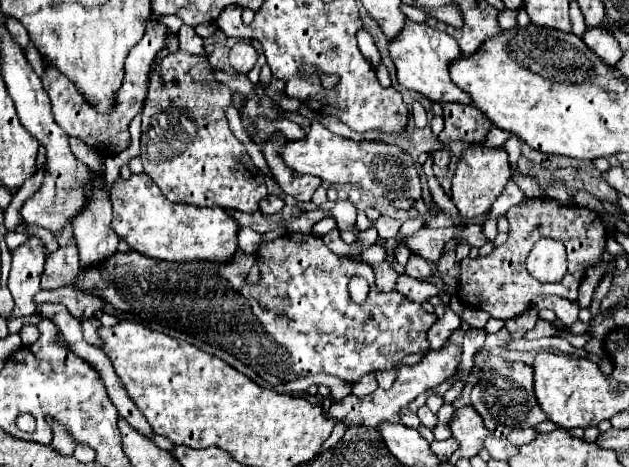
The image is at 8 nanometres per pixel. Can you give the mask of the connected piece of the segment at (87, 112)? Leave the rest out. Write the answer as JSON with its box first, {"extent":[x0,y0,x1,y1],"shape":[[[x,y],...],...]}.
{"extent":[41,21,179,155],"shape":[[[147,21],[145,23],[145,35],[143,39],[129,51],[127,59],[125,59],[125,75],[123,75],[123,85],[119,87],[119,91],[115,93],[115,101],[113,101],[113,109],[107,115],[97,113],[87,101],[85,97],[77,91],[77,87],[61,73],[55,69],[53,63],[49,63],[47,59],[43,59],[45,63],[45,73],[41,77],[43,81],[43,89],[47,91],[49,99],[51,99],[51,111],[55,117],[55,123],[65,129],[67,135],[79,137],[83,143],[87,143],[89,147],[93,147],[95,151],[99,151],[99,141],[101,143],[101,151],[105,151],[107,155],[115,155],[121,153],[125,147],[129,147],[129,123],[131,119],[141,113],[145,99],[147,99],[147,87],[149,87],[149,75],[151,75],[151,65],[157,57],[157,53],[161,49],[167,49],[169,53],[175,53],[179,49],[179,41],[177,35],[169,33],[169,29],[159,23],[159,21]]]}

